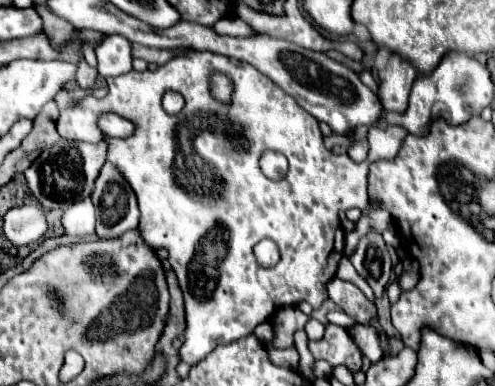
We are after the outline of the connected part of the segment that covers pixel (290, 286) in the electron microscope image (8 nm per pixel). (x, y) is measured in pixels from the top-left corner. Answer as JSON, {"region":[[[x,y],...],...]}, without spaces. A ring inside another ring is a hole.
{"region":[[[210,52],[182,54],[182,58],[172,58],[154,72],[130,70],[108,78],[108,94],[100,102],[112,112],[134,122],[134,134],[130,138],[106,136],[108,162],[126,178],[138,198],[138,232],[144,242],[152,248],[166,248],[170,252],[170,264],[184,296],[186,330],[178,354],[180,362],[186,364],[200,362],[218,344],[226,344],[254,332],[260,322],[272,318],[278,304],[296,306],[306,300],[312,308],[318,308],[328,298],[326,282],[334,278],[344,254],[344,228],[340,226],[338,212],[342,208],[368,206],[368,166],[382,158],[394,158],[404,138],[410,134],[406,128],[396,124],[386,128],[372,126],[368,130],[370,150],[364,162],[356,164],[348,154],[336,156],[324,148],[318,120],[298,106],[298,102],[280,86],[248,62]],[[206,70],[226,70],[226,74],[234,78],[236,90],[232,104],[218,104],[210,98]],[[166,90],[176,90],[186,100],[184,110],[176,116],[168,116],[162,110],[162,94]],[[264,150],[276,150],[288,158],[290,168],[282,180],[270,180],[262,174],[258,158]],[[262,238],[272,238],[280,248],[280,262],[274,268],[262,268],[254,260],[252,248]]]}

